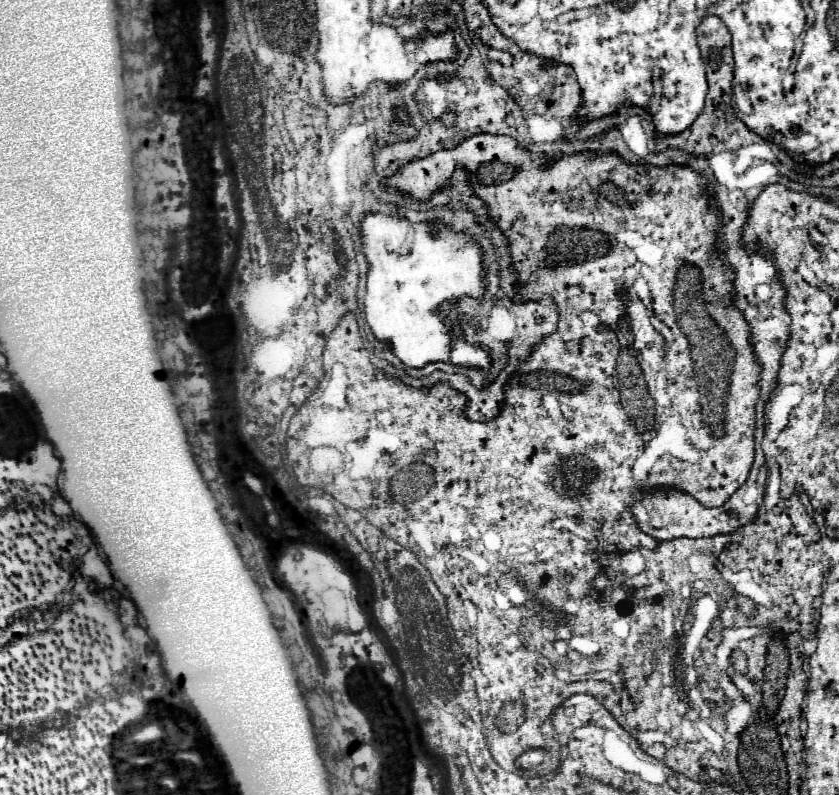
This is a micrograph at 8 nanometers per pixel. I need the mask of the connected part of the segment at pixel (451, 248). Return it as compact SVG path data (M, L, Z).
M370 212L360 220L360 242L368 262L366 274L366 296L364 296L364 314L366 322L372 328L372 334L378 342L386 344L390 352L408 368L424 368L430 362L448 362L458 368L472 370L490 370L492 356L490 350L482 344L472 344L464 336L456 336L454 326L460 326L468 320L466 314L456 318L444 318L438 308L442 302L456 304L460 298L480 298L484 294L482 266L484 250L468 234L448 231L442 222L410 222L400 214L380 214Z

